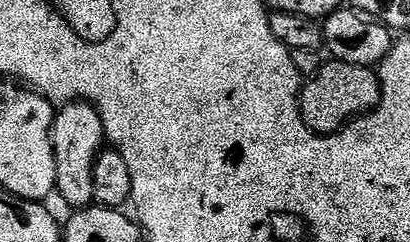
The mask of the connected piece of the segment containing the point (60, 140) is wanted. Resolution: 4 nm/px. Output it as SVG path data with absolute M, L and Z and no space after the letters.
M92 103L62 104L55 112L55 124L51 127L51 140L57 161L55 190L71 209L82 209L95 203L93 197L93 165L99 152L104 150L103 122Z

